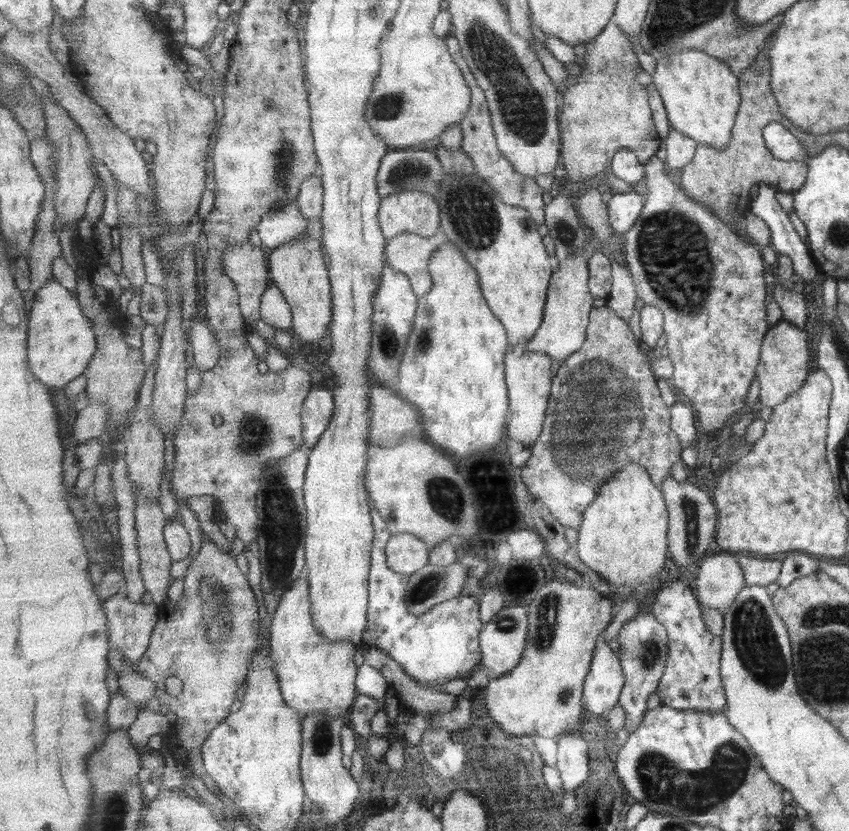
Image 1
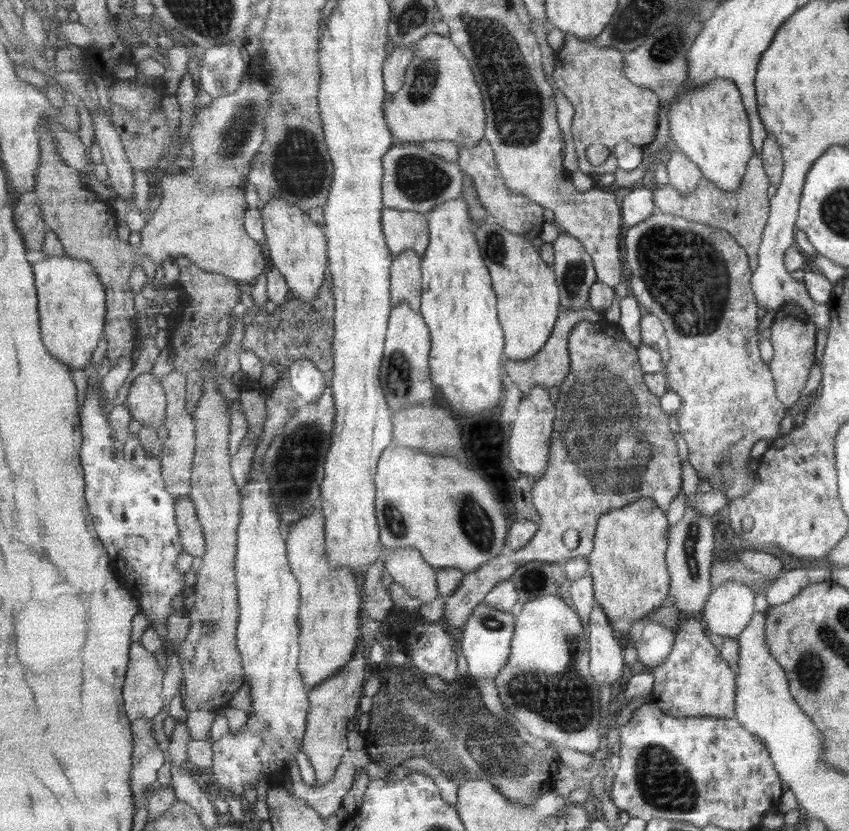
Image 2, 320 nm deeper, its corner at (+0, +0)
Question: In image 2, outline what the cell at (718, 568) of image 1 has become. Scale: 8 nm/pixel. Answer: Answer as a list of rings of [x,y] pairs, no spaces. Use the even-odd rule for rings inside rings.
[[[738,580],[725,581],[713,588],[701,610],[710,634],[739,637],[751,621],[754,597],[752,587]]]

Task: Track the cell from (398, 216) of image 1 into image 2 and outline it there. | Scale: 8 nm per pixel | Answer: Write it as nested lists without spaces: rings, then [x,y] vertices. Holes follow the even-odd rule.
[[[385,208],[382,219],[384,234],[394,256],[410,249],[425,256],[430,242],[430,224],[425,213]]]

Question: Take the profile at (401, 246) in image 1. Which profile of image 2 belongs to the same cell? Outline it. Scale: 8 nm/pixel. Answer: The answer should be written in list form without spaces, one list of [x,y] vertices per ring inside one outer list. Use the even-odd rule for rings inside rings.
[[[407,250],[394,257],[392,264],[392,308],[403,301],[411,304],[413,311],[420,313],[424,278],[422,257],[415,250]]]

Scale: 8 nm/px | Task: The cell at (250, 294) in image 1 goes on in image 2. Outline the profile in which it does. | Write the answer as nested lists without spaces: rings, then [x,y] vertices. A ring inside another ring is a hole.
[[[250,71],[244,75],[237,92],[212,99],[211,103],[198,108],[192,118],[188,140],[194,155],[192,165],[176,176],[158,174],[154,180],[162,190],[162,202],[152,219],[139,232],[140,244],[135,248],[136,266],[143,256],[148,256],[155,265],[167,258],[175,259],[181,255],[190,258],[197,266],[210,273],[224,274],[241,283],[253,286],[257,278],[267,270],[263,248],[246,231],[244,219],[247,209],[245,194],[249,189],[247,175],[254,156],[265,142],[268,112],[272,108],[272,88],[267,84],[250,80]]]

